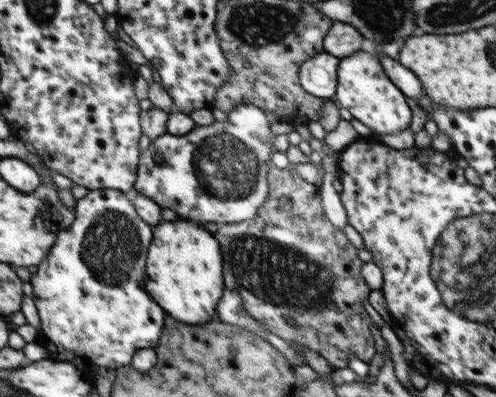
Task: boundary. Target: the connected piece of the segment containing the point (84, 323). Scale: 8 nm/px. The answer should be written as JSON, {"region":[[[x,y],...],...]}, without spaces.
{"region":[[[91,190],[81,200],[76,200],[74,212],[76,214],[73,226],[69,230],[63,232],[63,238],[59,238],[59,246],[50,248],[50,255],[46,260],[43,260],[39,266],[33,270],[30,283],[33,285],[32,300],[36,304],[38,315],[41,321],[41,328],[39,328],[38,339],[47,350],[47,358],[53,361],[73,363],[75,367],[81,369],[84,376],[94,377],[94,372],[100,368],[108,368],[111,372],[117,370],[117,367],[123,365],[129,366],[133,363],[134,355],[144,348],[155,348],[159,344],[159,339],[162,338],[163,327],[166,326],[166,312],[157,301],[150,296],[146,289],[145,276],[145,256],[151,244],[151,236],[153,230],[151,226],[147,226],[145,221],[138,216],[138,210],[135,208],[133,201],[129,195],[113,190]]]}

